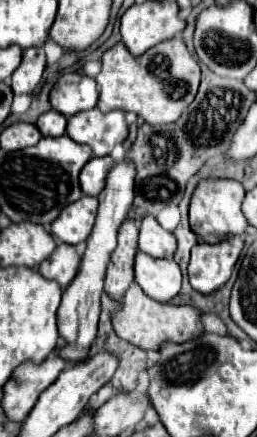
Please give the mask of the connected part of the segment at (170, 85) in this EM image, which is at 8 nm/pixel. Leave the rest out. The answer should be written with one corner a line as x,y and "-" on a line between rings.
183,37
167,39
141,57
133,57
123,43
107,49
103,53
103,69
95,77
99,85
99,103
97,107
107,113
113,109
133,111
145,119
149,125
167,125
175,123
185,107
195,99
201,79
201,69
195,57
187,51

